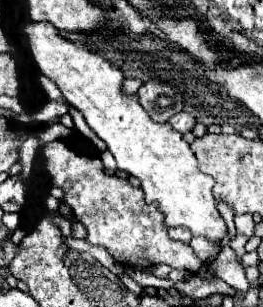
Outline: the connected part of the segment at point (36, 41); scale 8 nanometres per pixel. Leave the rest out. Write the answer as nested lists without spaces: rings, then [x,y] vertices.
[[[29,21],[23,27],[23,35],[27,37],[27,49],[37,69],[57,83],[63,97],[85,117],[95,135],[107,143],[117,161],[117,169],[123,169],[141,181],[145,201],[159,203],[161,211],[165,213],[165,223],[169,227],[187,227],[193,235],[203,235],[207,239],[223,239],[223,235],[227,233],[227,225],[215,207],[215,197],[211,193],[213,177],[207,177],[199,171],[195,155],[189,149],[189,143],[183,141],[181,133],[177,133],[169,123],[155,123],[149,113],[139,105],[137,95],[123,93],[123,73],[119,71],[119,67],[109,63],[105,57],[89,51],[87,47],[75,45],[69,39],[61,37],[53,25]]]

